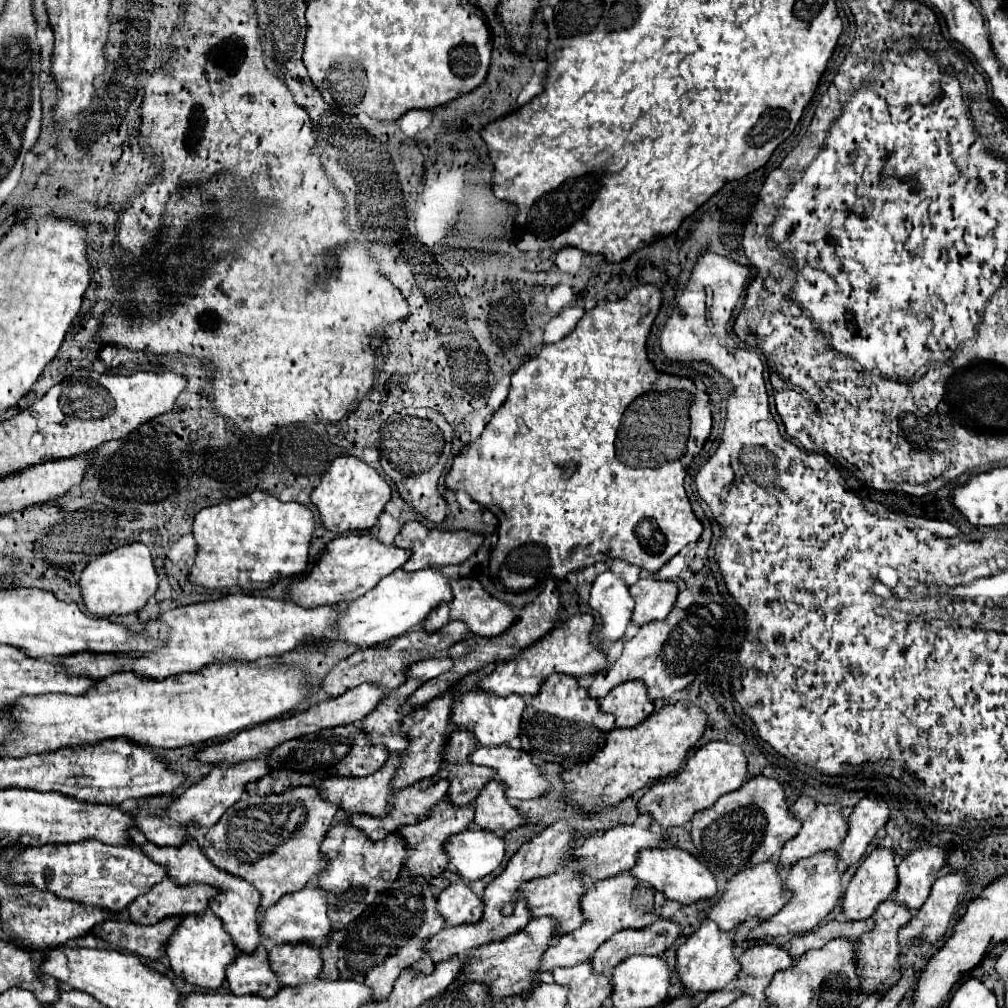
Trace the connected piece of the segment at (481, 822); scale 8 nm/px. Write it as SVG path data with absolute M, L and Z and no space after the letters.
M491 780L475 798L475 824L493 832L509 832L527 822L527 816L511 806L505 796L505 784L501 780Z

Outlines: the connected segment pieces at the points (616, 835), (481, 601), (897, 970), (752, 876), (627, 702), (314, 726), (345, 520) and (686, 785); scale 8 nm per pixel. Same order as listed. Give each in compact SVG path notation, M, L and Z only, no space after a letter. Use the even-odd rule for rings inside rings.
M615 826L609 828L603 836L591 836L587 838L579 848L575 848L577 856L577 868L587 872L587 876L595 880L603 880L609 876L615 876L619 872L631 870L637 862L639 850L643 848L659 848L667 840L665 834L655 834L651 828L637 828L637 826Z
M459 578L459 580L453 580L451 586L453 586L453 600L447 604L441 604L435 612L427 616L427 622L425 622L427 632L435 632L453 620L463 620L469 626L469 630L475 632L477 636L491 638L491 636L499 636L511 624L515 624L517 614L513 612L513 606L509 602L503 602L491 596L477 578Z
M885 900L875 910L875 914L873 914L875 928L871 932L863 934L859 944L857 944L857 962L861 966L863 992L889 990L899 980L899 976L901 976L901 966L899 966L901 946L899 946L899 940L897 940L897 932L903 924L907 924L911 920L911 916L913 916L913 912L907 906L903 906L895 900Z
M771 858L763 864L757 864L757 868L747 868L743 872L735 874L727 882L725 894L709 910L709 918L715 920L719 924L719 928L733 930L741 922L745 922L747 916L753 916L757 920L765 920L769 916L777 914L785 906L785 902L791 898L789 888L785 888L785 876L781 876L781 872L785 872L785 870L779 866L779 862L775 858Z
M629 680L625 684L615 686L603 700L601 710L609 712L617 718L617 728L631 728L637 726L643 718L653 712L653 702L649 700L647 688L643 682Z
M359 684L357 688L347 690L343 696L339 698L329 698L323 702L313 704L311 708L297 712L289 718L279 718L279 720L271 720L267 724L259 724L255 728L247 728L239 734L235 734L233 738L225 740L223 744L215 744L209 748L203 748L199 754L201 762L215 762L215 764L223 764L223 762L241 762L241 760L249 760L249 758L257 758L261 754L265 754L265 750L273 750L275 746L299 738L303 734L313 734L325 728L333 728L333 726L345 726L345 724L353 724L353 722L361 722L367 714L371 714L371 710L375 710L375 706L385 698L389 690L383 686L373 686L373 684Z
M353 456L335 458L331 468L325 472L321 484L311 492L311 500L319 508L325 528L335 532L337 536L347 530L371 528L377 522L389 498L391 486L387 484L387 480L381 478L375 468Z
M709 742L701 746L699 750L695 750L695 754L687 760L685 768L677 776L673 776L671 780L653 784L639 798L639 812L649 812L653 816L653 824L661 828L681 826L687 820L691 820L691 816L697 810L705 810L713 806L713 802L719 796L741 788L741 784L745 784L747 780L749 780L747 756L743 748L729 742Z

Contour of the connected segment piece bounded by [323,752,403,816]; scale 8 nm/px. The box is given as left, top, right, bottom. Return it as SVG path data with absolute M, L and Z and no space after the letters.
M391 754L387 764L383 764L383 768L379 768L375 774L369 774L369 776L363 776L363 778L347 778L347 776L329 776L325 782L323 782L323 796L331 802L339 802L341 808L345 812L365 812L365 814L371 814L371 816L385 816L389 812L389 800L391 800L391 794L395 792L391 782L395 778L395 772L399 770L399 764L401 764L401 758L403 754Z

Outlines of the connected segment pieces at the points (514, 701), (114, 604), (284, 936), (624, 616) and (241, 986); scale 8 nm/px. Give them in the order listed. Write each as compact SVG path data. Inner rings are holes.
M475 690L469 694L463 694L457 704L453 706L451 720L457 724L457 728L465 728L477 736L477 742L481 746L497 746L497 744L509 744L511 740L521 736L521 718L523 710L527 708L527 702L519 694L509 696L495 696L485 690Z
M127 544L121 548L115 548L109 554L99 556L97 560L89 562L85 570L81 572L81 594L85 600L85 606L95 616L121 616L141 610L147 600L157 592L159 576L153 566L151 550L145 544Z
M317 884L307 886L303 890L291 892L283 896L277 904L265 910L261 920L261 932L265 938L273 940L275 944L287 944L287 942L311 942L313 946L317 942L323 942L333 932L333 922L329 918L329 908L337 906L337 896L319 888Z
M611 570L601 572L593 582L589 604L601 614L601 638L619 640L625 634L627 624L631 622L635 606L635 600L629 594L629 586L625 584L625 580Z
M259 946L253 954L239 954L235 964L227 966L227 982L233 994L259 994L271 998L279 992L279 982L265 946Z

